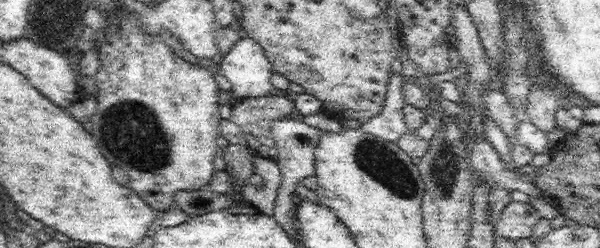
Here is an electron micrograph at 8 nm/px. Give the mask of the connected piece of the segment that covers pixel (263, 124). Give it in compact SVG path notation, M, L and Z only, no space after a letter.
M254 96L235 99L231 105L231 117L244 133L248 147L260 157L274 161L278 151L271 130L275 120L288 118L294 110L294 101L284 96Z

